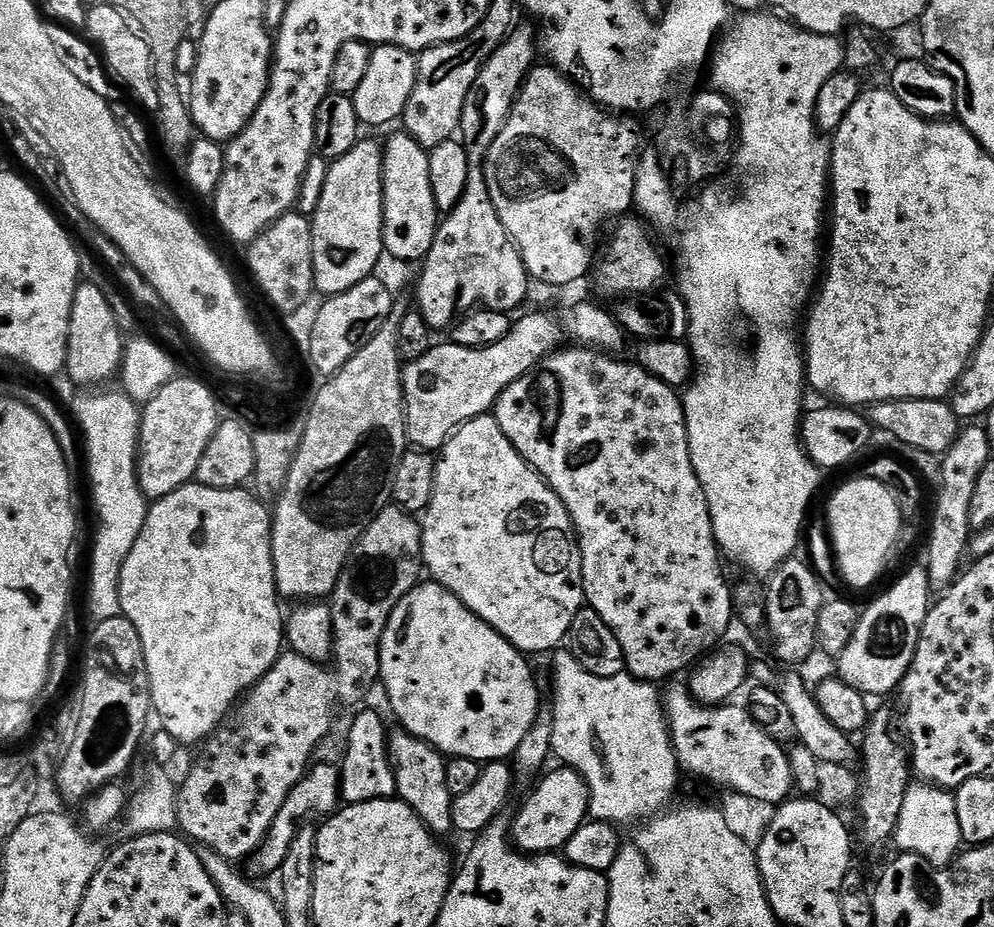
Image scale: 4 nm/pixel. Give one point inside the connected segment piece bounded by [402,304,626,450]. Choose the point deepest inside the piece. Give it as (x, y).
(450, 384)

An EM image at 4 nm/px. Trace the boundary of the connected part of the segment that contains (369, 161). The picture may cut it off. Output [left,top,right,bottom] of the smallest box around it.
[310,139,384,297]

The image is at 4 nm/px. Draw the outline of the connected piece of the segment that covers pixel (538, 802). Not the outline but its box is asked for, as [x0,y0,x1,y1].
[510,766,586,854]

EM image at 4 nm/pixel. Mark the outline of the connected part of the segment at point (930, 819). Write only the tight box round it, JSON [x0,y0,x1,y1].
[894,783,962,866]

